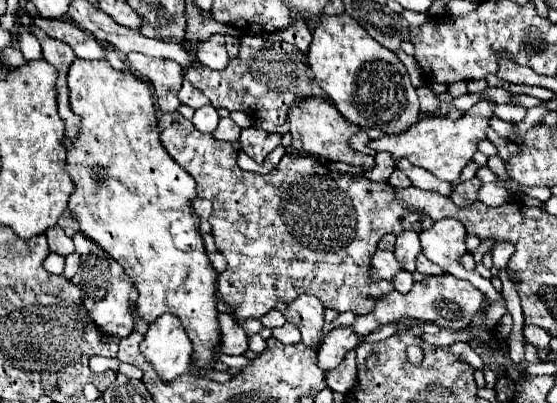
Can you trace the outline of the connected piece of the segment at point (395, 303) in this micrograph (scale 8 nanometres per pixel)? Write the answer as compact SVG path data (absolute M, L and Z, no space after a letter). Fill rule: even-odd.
M443 273L443 275L429 275L423 281L415 283L413 289L409 293L399 293L393 291L389 293L387 301L381 303L373 313L369 315L361 315L355 319L355 323L351 325L355 329L355 333L359 335L367 335L371 331L377 331L379 327L387 325L387 323L395 323L401 319L415 319L415 321L429 321L439 325L441 329L449 329L449 331L461 331L469 325L469 321L473 319L473 315L477 313L477 309L483 303L483 293L477 291L469 281L457 279L451 273Z

